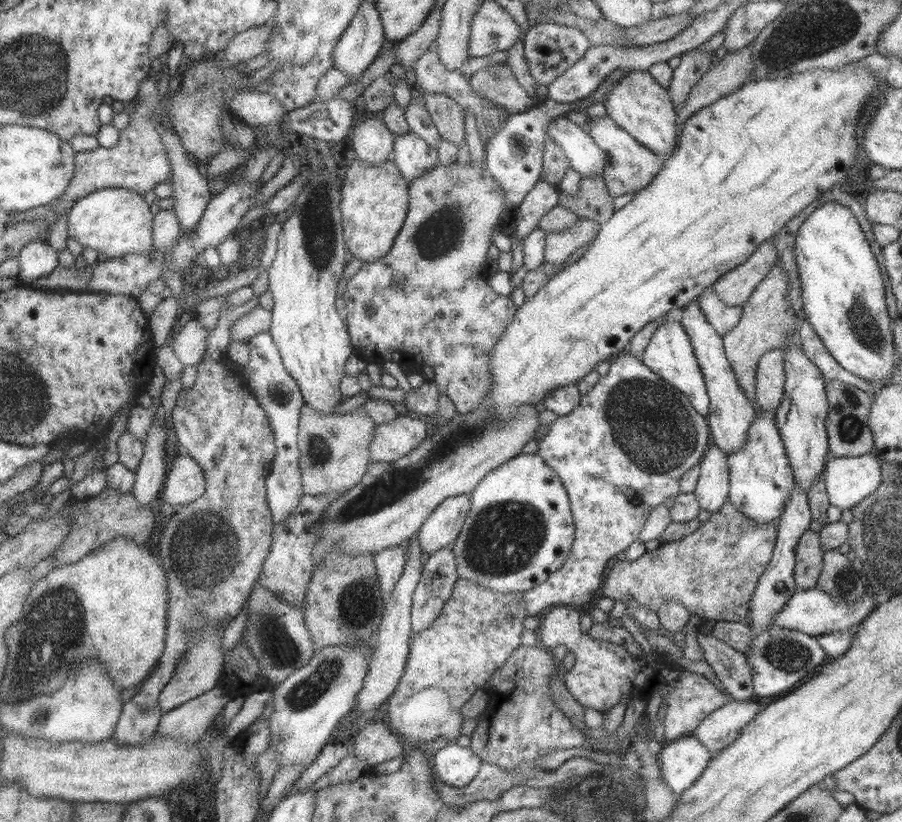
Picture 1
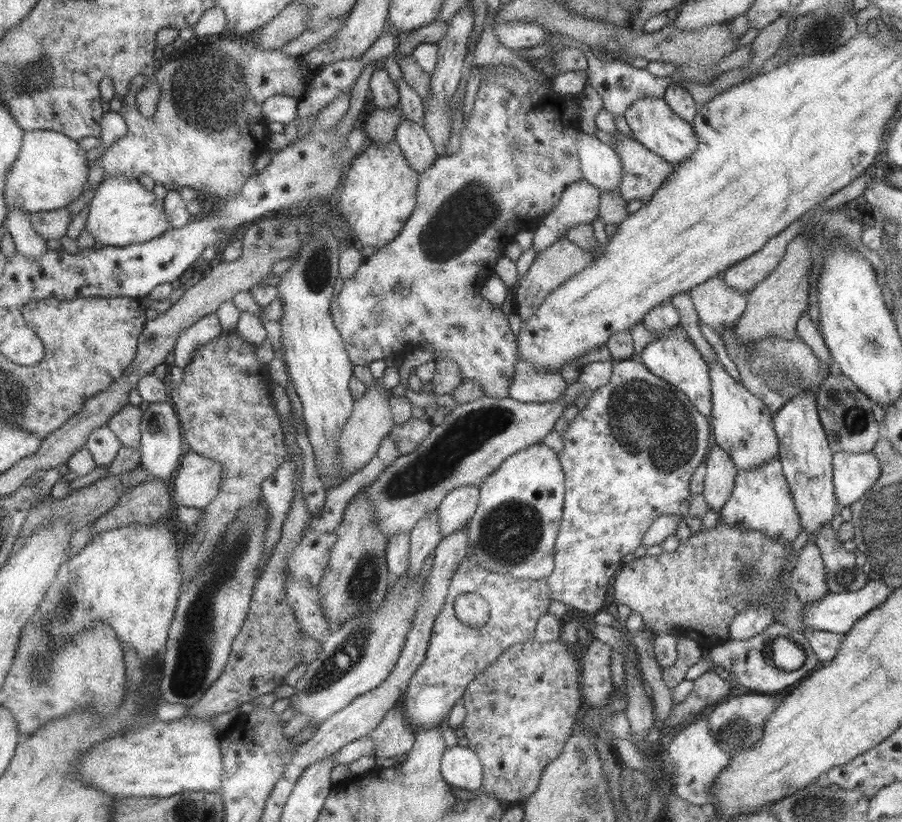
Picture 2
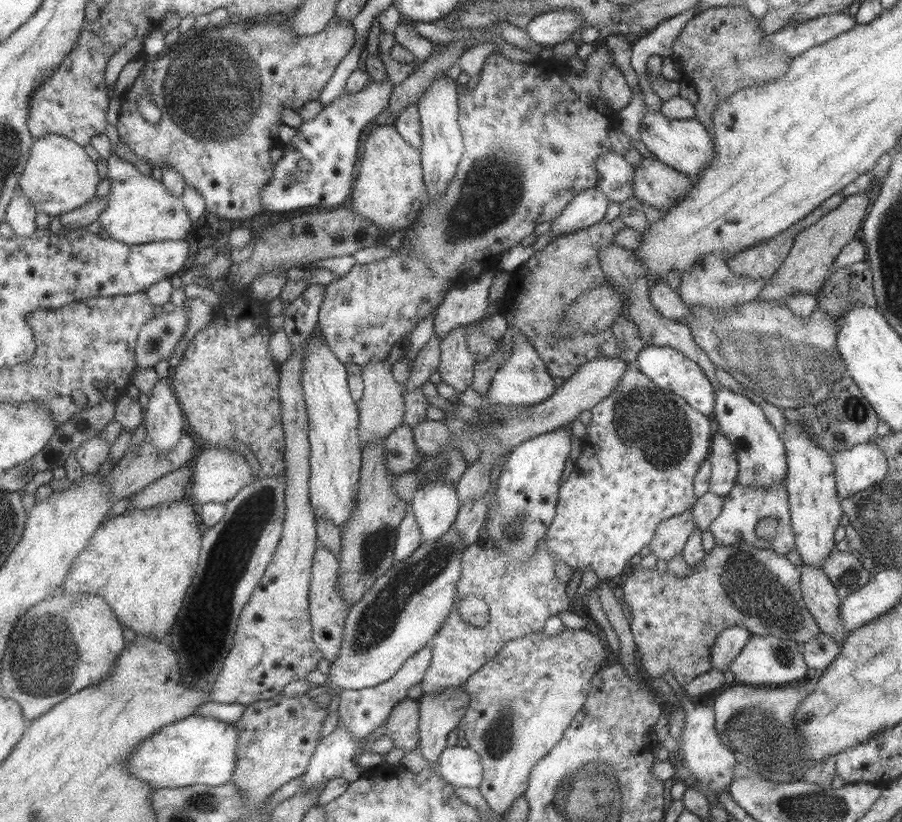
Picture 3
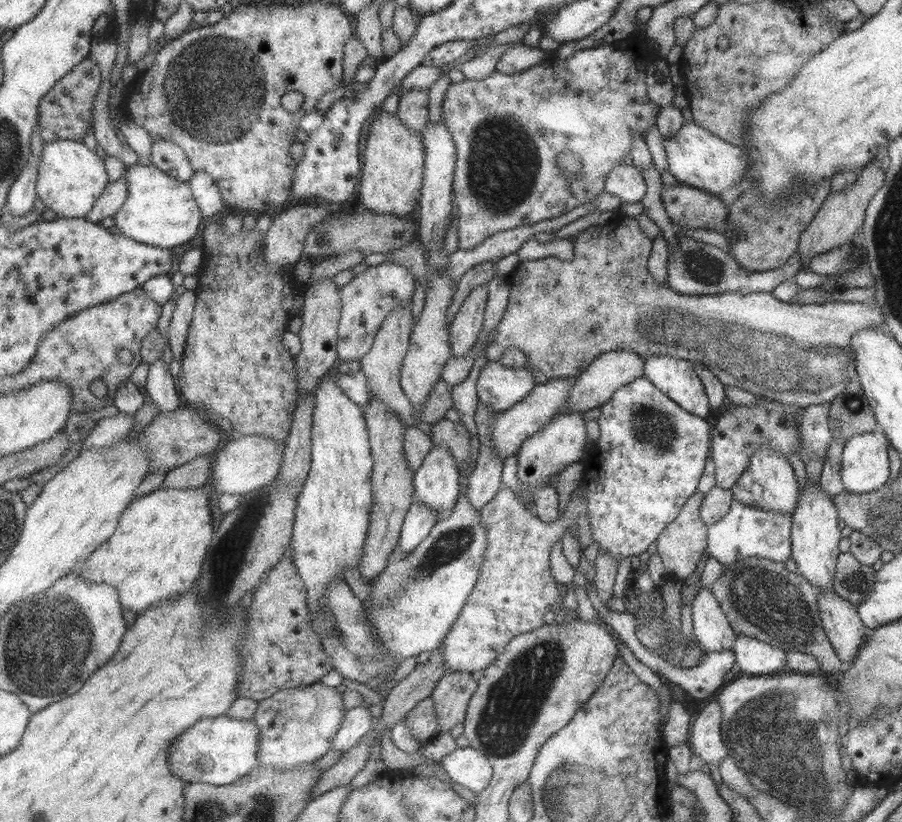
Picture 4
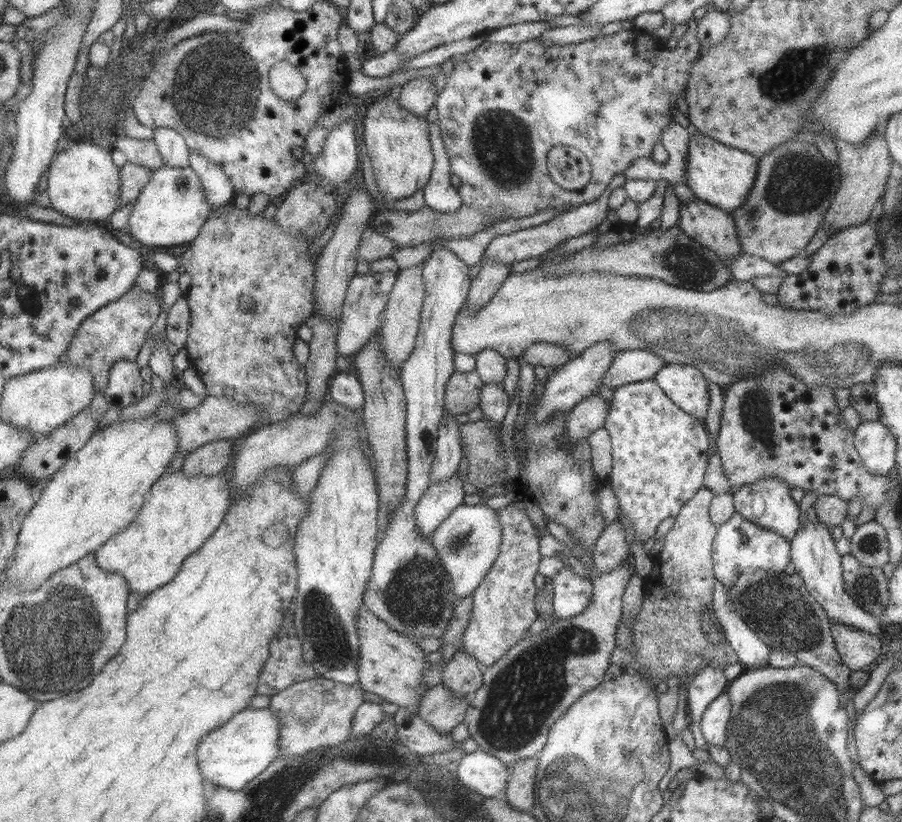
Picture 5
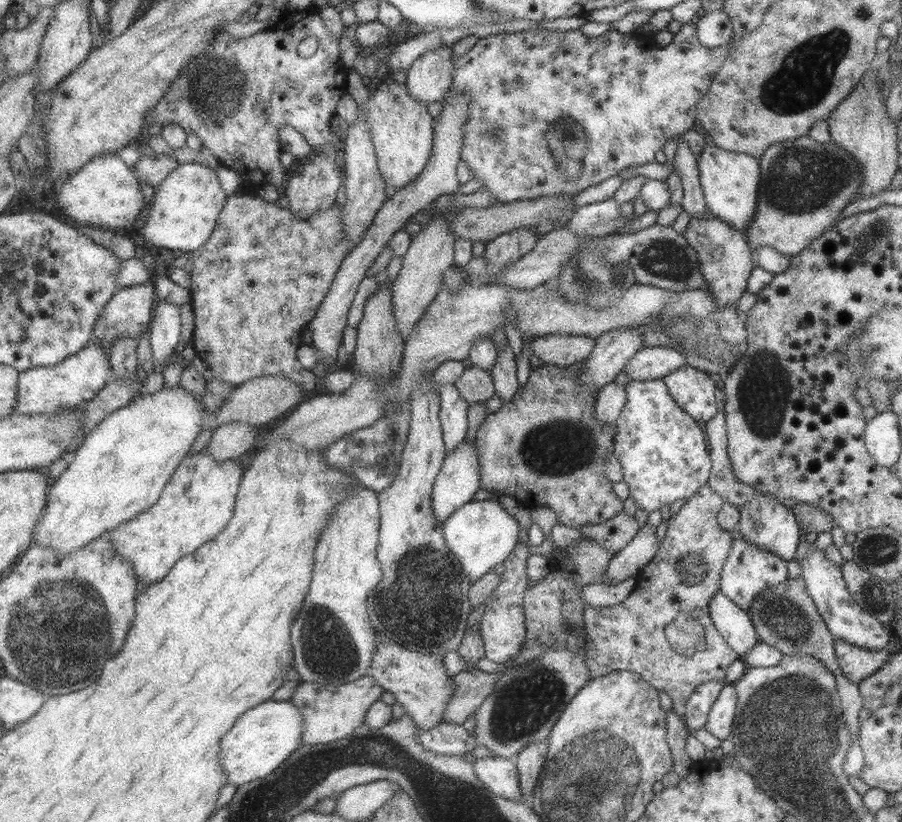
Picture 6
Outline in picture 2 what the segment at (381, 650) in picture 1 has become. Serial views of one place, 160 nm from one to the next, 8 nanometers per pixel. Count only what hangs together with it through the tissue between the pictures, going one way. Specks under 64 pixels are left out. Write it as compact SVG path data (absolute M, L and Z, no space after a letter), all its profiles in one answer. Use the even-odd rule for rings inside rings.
M440 510L429 513L426 517L419 519L415 528L410 532L411 535L411 552L410 552L410 569L407 574L410 579L416 579L418 572L425 566L425 559L432 553L436 552L437 547L444 539L440 521Z

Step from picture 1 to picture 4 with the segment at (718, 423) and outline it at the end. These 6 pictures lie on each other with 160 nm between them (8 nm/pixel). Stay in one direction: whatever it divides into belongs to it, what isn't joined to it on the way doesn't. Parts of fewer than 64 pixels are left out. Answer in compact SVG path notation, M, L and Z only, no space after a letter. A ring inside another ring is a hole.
M760 446L752 455L749 467L739 476L735 484L730 488L732 498L741 504L754 506L767 512L779 514L793 514L798 501L799 488L795 474L784 456L779 456L768 446Z

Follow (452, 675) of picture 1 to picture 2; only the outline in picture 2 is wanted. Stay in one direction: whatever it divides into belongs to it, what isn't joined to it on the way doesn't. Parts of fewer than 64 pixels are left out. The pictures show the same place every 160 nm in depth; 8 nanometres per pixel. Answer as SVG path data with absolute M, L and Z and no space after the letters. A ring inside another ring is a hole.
M471 550L453 575L445 608L436 618L424 664L417 669L401 705L417 731L447 724L455 700L463 698L467 687L494 663L512 644L533 638L537 618L545 614L552 601L546 579L529 580L483 568ZM466 592L478 592L490 602L491 618L481 628L463 624L455 611L456 598Z

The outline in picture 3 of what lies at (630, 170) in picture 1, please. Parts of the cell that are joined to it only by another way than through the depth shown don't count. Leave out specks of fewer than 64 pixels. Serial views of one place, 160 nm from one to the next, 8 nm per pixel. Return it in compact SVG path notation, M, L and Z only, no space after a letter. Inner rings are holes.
M642 157L634 169L634 197L657 210L668 210L686 197L692 178L673 170L654 157Z

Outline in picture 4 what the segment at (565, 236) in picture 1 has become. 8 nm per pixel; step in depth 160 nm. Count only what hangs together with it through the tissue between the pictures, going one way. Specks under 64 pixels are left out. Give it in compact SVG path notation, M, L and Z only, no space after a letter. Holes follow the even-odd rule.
M617 214L607 224L597 224L579 232L572 244L572 258L561 260L555 256L547 256L535 260L522 260L518 265L505 276L504 281L508 285L509 296L507 308L503 311L499 324L494 329L493 342L487 348L488 361L499 361L503 351L507 348L517 348L527 358L526 367L530 371L540 372L547 378L559 376L572 377L577 372L583 371L597 356L609 351L629 351L643 358L651 355L664 355L675 359L684 359L691 364L701 362L711 373L717 377L725 386L737 386L747 388L747 392L755 396L765 396L775 402L784 405L795 405L805 407L811 404L831 403L839 394L843 393L847 386L846 379L847 364L853 364L853 355L849 342L853 334L863 330L877 327L882 322L881 309L862 302L827 301L825 303L798 304L777 300L770 292L750 292L741 294L737 292L726 292L716 295L689 296L679 294L664 284L659 284L652 279L646 267L648 256L652 247L652 240L640 229L635 217L627 217Z

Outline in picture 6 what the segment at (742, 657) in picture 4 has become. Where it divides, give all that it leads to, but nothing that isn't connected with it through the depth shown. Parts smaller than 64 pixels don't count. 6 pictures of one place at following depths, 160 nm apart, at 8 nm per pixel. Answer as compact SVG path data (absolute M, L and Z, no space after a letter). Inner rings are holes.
M717 591L708 602L709 617L723 640L739 655L746 654L758 641L750 616Z

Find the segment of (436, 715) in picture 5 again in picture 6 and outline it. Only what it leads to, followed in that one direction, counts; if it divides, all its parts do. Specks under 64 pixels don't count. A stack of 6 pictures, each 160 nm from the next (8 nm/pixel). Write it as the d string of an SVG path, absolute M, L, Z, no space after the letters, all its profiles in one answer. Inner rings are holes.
M475 669L474 671L461 671L453 678L456 691L448 704L445 718L447 723L461 725L491 696L498 673L487 673Z

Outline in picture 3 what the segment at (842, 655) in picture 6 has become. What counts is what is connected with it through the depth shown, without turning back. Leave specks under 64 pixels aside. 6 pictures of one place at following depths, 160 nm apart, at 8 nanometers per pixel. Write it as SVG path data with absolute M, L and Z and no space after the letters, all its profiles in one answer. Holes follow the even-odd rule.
M806 564L799 568L800 589L805 608L814 618L820 632L830 636L835 642L842 642L844 633L847 634L839 617L842 598L821 568L813 568Z

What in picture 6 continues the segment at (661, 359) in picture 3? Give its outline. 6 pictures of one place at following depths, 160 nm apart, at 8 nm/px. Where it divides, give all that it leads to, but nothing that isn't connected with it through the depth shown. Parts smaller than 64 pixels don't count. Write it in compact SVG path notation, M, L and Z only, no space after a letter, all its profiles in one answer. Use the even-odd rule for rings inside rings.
M686 365L662 381L671 399L693 420L704 424L715 416L715 385L709 374Z

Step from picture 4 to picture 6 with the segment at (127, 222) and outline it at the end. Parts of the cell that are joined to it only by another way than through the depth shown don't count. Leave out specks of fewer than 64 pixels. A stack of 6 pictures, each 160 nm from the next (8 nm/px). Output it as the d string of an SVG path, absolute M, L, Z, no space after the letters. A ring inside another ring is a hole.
M182 164L174 169L160 187L155 188L141 234L148 243L158 247L187 253L198 251L214 235L227 199L227 191L215 169L206 164Z

